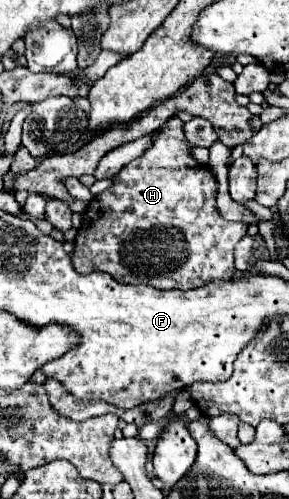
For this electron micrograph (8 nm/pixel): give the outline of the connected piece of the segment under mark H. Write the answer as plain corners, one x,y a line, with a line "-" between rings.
171,117
153,133
151,147
141,157
127,163
113,177
113,185
109,189
95,195
83,213
83,223
73,243
75,247
69,253
77,273
103,271
119,283
139,283
159,289
195,289
213,279
233,279
233,247
245,237
247,225
229,223
217,213
215,195
219,183
207,165
205,169
191,167
203,163
199,163
189,149
191,145
183,133
183,121
179,117

